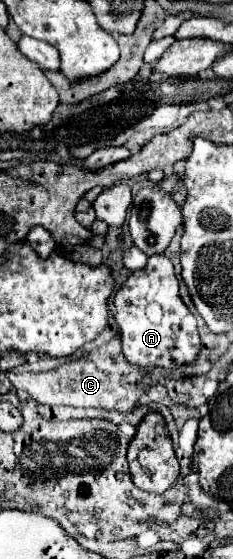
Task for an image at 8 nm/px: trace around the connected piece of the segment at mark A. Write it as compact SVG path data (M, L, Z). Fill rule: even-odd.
M164 254L150 256L146 268L132 272L122 284L114 296L114 320L122 336L122 352L132 364L174 368L194 362L200 352L196 318L180 300L174 266Z

